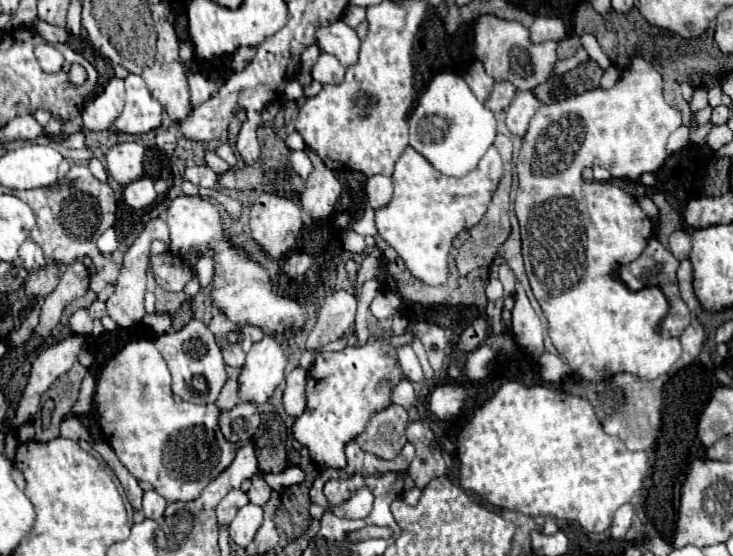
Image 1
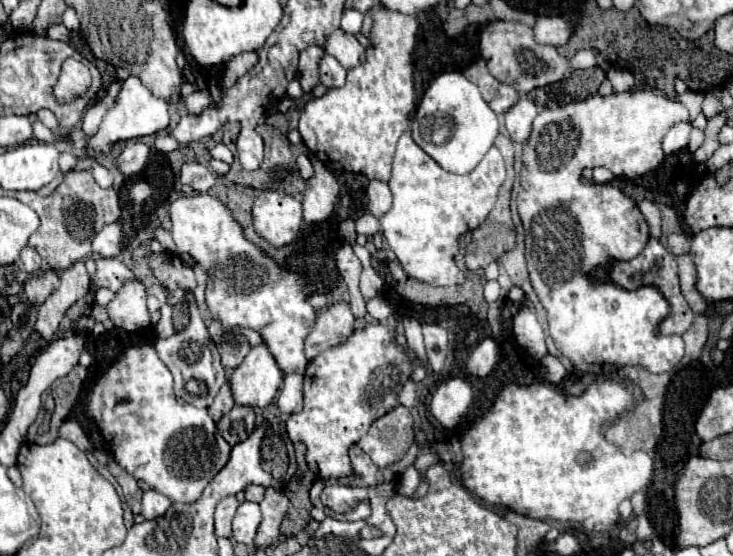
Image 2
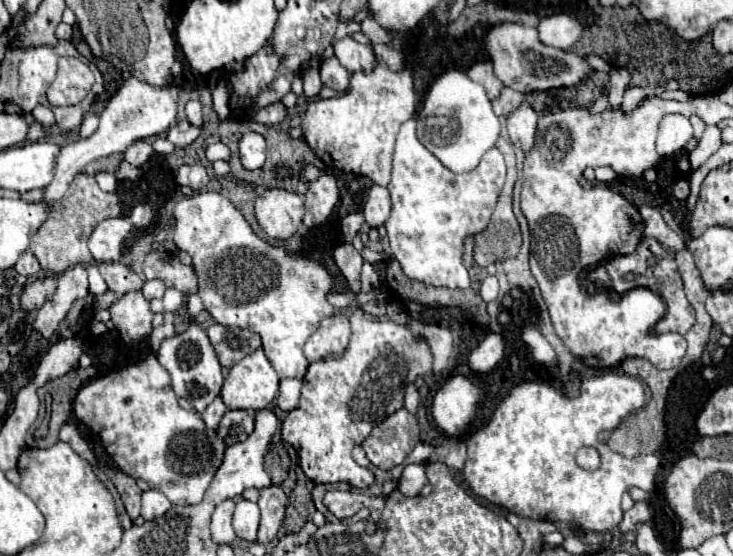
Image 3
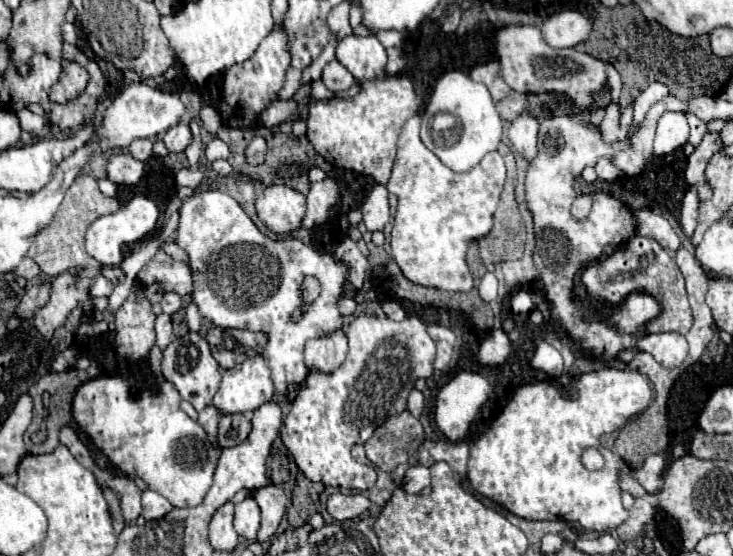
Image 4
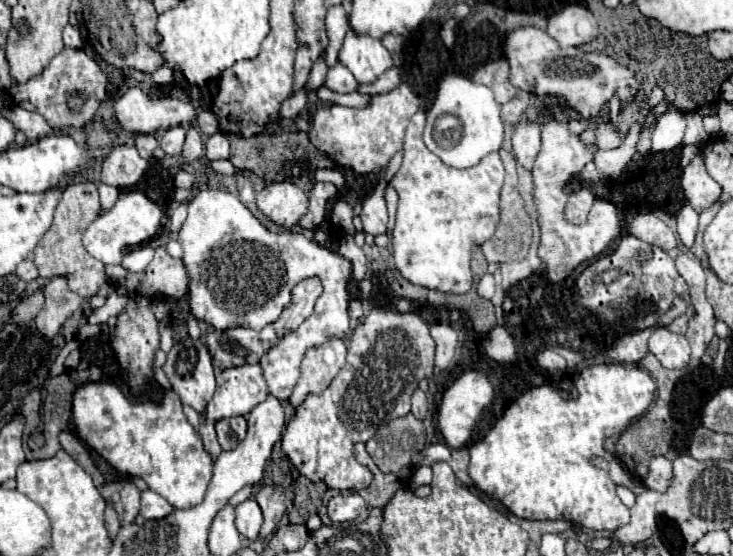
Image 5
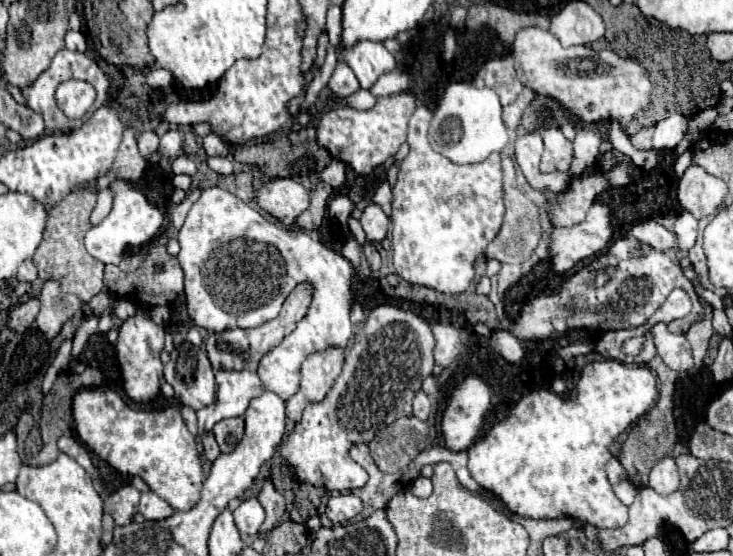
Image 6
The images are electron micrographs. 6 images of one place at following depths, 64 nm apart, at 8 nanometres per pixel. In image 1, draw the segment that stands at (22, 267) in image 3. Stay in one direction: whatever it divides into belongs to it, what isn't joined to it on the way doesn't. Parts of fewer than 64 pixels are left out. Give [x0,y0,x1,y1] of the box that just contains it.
[18,238,46,272]

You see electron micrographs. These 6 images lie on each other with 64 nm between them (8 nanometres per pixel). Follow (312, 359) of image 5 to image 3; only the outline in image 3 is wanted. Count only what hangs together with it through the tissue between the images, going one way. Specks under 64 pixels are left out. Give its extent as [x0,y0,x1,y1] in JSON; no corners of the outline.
[304,312,350,360]

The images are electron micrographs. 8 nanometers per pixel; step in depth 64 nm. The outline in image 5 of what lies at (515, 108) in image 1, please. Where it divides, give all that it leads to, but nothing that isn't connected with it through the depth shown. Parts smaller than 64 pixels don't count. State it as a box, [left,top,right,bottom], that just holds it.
[512,118,540,170]

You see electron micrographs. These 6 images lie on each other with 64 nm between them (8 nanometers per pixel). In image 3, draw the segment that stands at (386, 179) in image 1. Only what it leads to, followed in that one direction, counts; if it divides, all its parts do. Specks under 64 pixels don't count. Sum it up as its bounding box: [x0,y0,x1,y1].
[364,184,390,228]

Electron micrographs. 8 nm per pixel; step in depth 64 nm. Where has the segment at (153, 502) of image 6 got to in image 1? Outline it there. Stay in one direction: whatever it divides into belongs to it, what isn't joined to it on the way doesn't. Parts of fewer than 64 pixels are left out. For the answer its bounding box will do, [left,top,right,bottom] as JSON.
[142,490,166,520]

